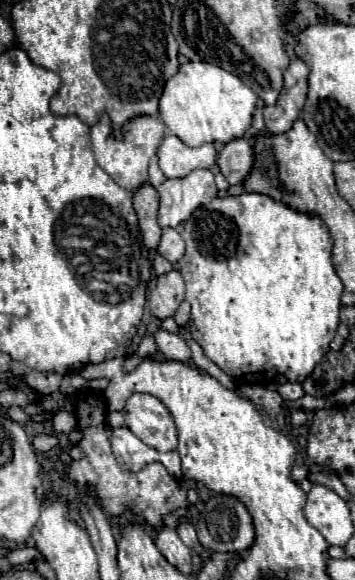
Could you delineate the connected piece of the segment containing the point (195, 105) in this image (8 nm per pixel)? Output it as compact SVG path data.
M190 61L180 65L178 73L168 79L160 97L160 117L168 131L178 135L188 147L200 147L202 143L228 143L244 137L252 123L256 99L256 93L236 75L206 61Z

